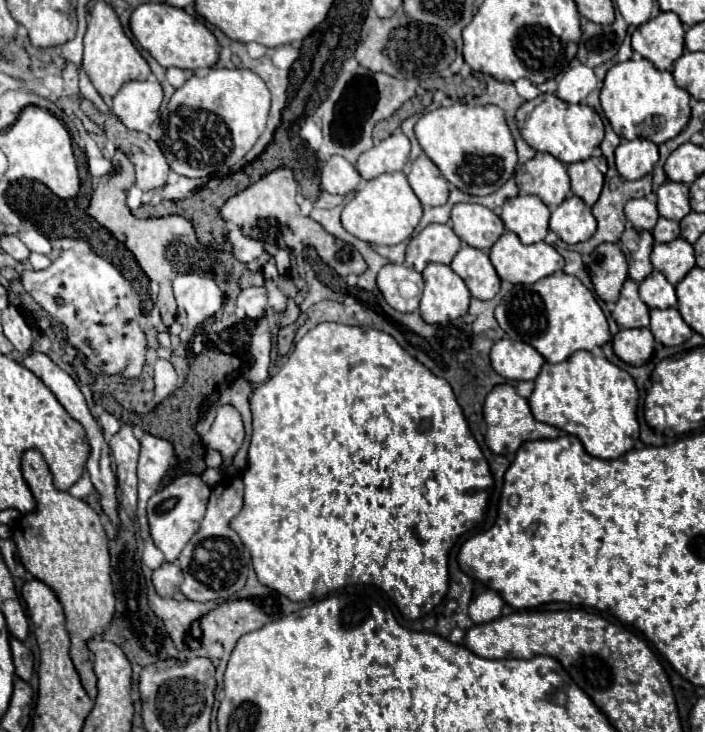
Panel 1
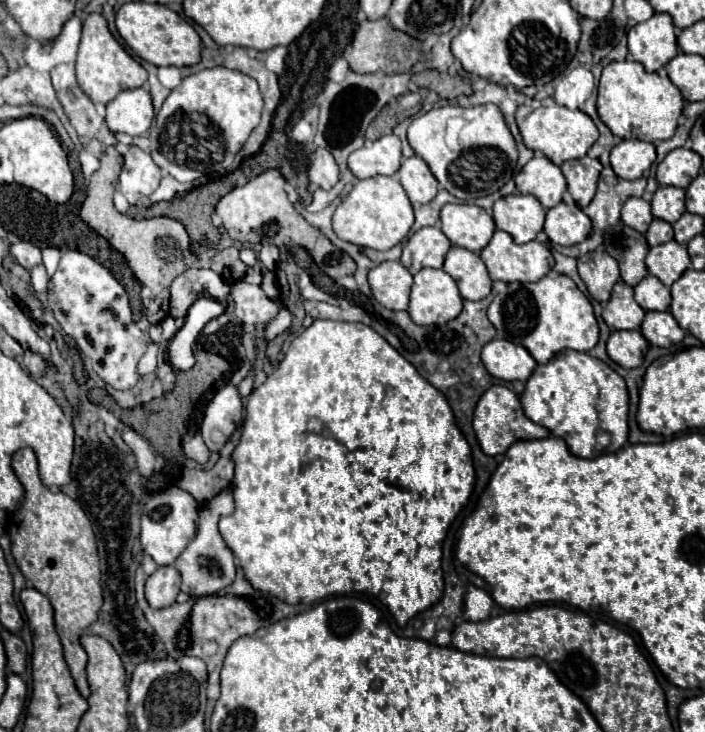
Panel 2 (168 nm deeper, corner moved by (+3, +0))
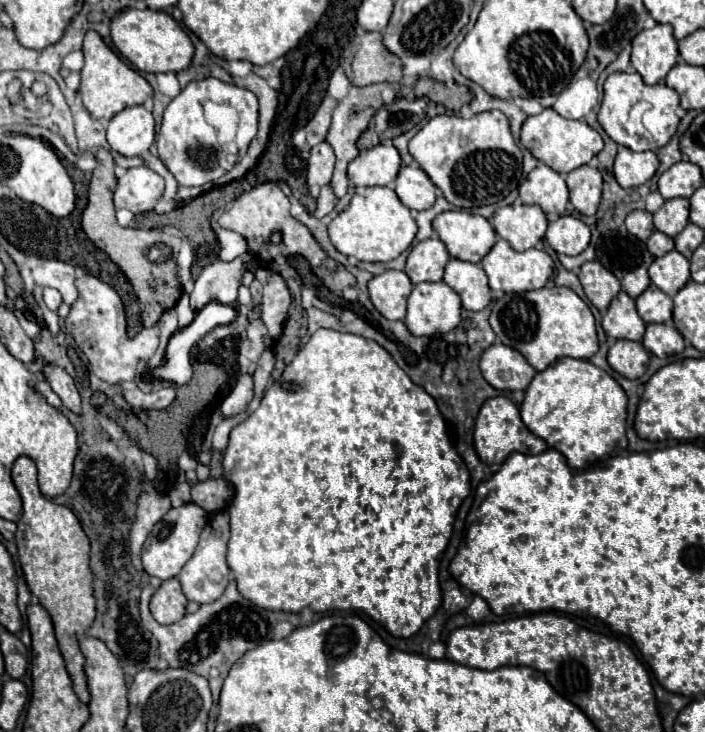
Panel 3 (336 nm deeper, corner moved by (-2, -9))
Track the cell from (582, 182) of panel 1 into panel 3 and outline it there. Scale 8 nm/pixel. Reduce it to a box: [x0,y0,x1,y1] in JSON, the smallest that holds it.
[567,166,601,216]

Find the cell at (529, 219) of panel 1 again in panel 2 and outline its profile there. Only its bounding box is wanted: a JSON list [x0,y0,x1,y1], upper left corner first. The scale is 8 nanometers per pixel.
[494,193,546,243]

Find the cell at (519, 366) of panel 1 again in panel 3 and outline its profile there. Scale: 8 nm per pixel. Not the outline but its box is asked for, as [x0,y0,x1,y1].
[481,344,535,390]

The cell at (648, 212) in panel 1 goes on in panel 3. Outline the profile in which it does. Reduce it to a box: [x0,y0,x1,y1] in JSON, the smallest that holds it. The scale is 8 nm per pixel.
[625,210,653,242]

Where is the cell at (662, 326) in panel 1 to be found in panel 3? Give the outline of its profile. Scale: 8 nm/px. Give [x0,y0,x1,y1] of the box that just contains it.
[643,324,685,358]

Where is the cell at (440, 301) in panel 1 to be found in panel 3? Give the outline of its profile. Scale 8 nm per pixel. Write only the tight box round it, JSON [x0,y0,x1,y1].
[405,282,461,336]

